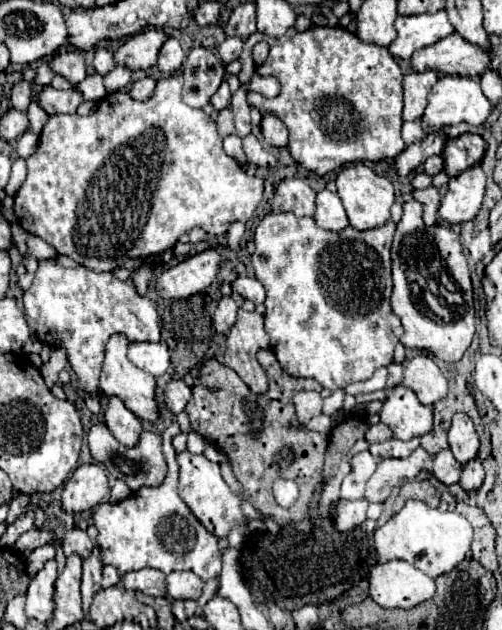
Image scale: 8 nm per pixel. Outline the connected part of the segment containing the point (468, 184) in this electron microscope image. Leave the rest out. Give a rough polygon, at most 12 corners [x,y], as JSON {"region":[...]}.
{"region":[[481,166],[449,180],[439,216],[449,224],[477,216],[485,194]]}

